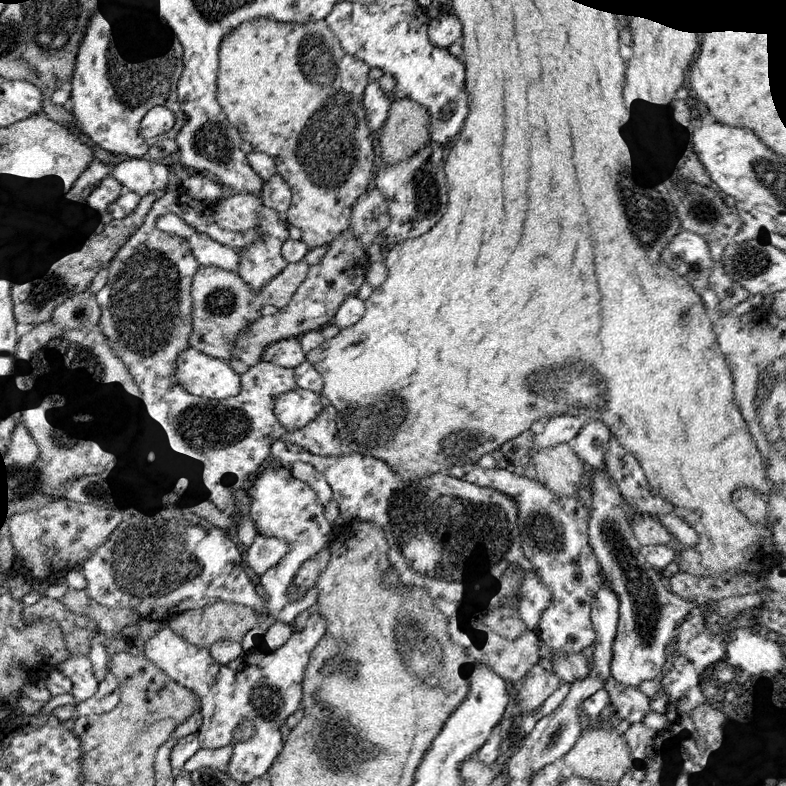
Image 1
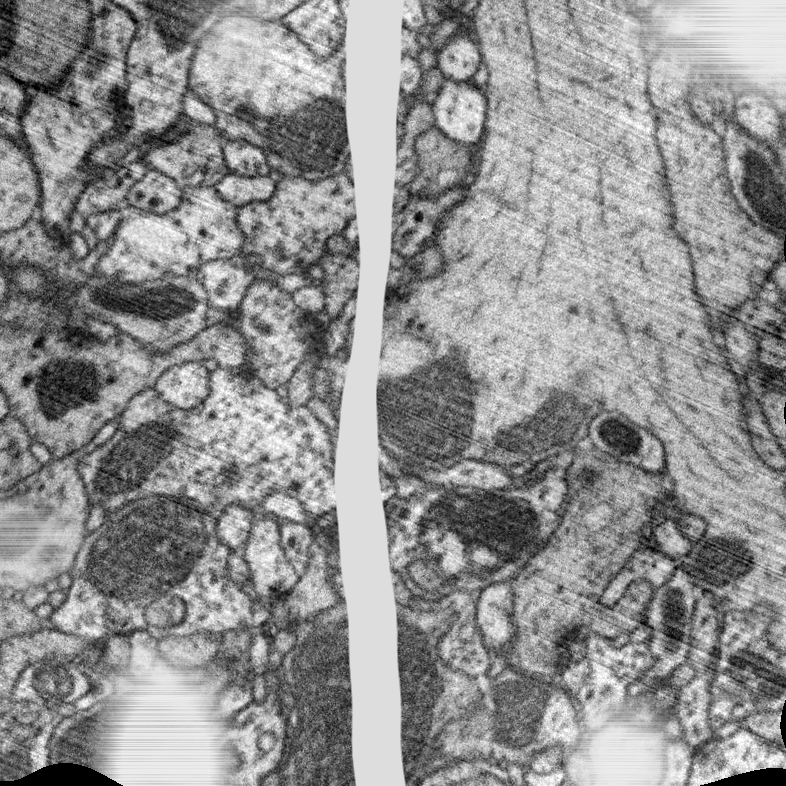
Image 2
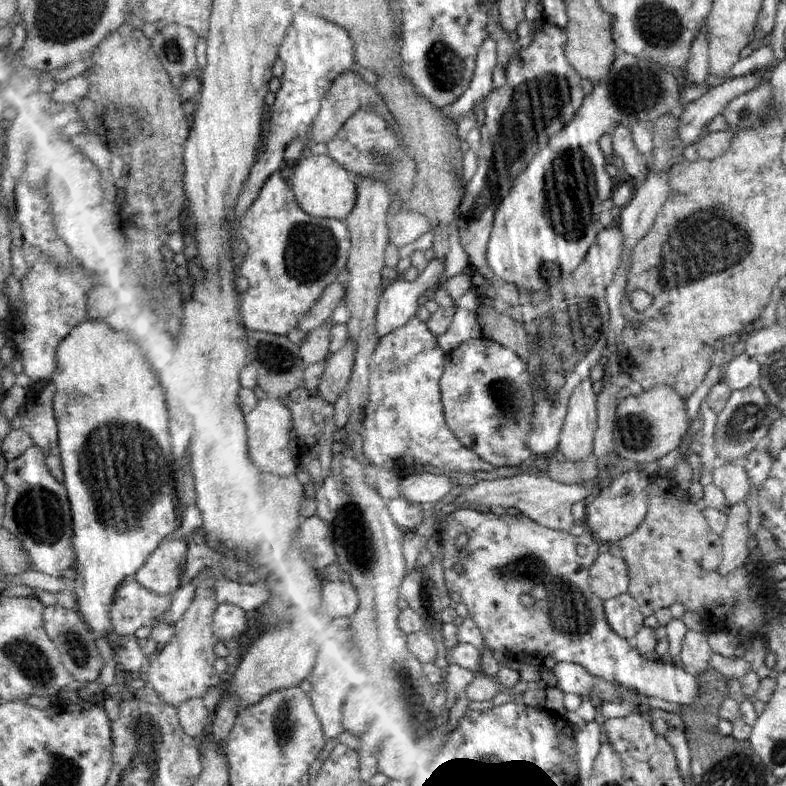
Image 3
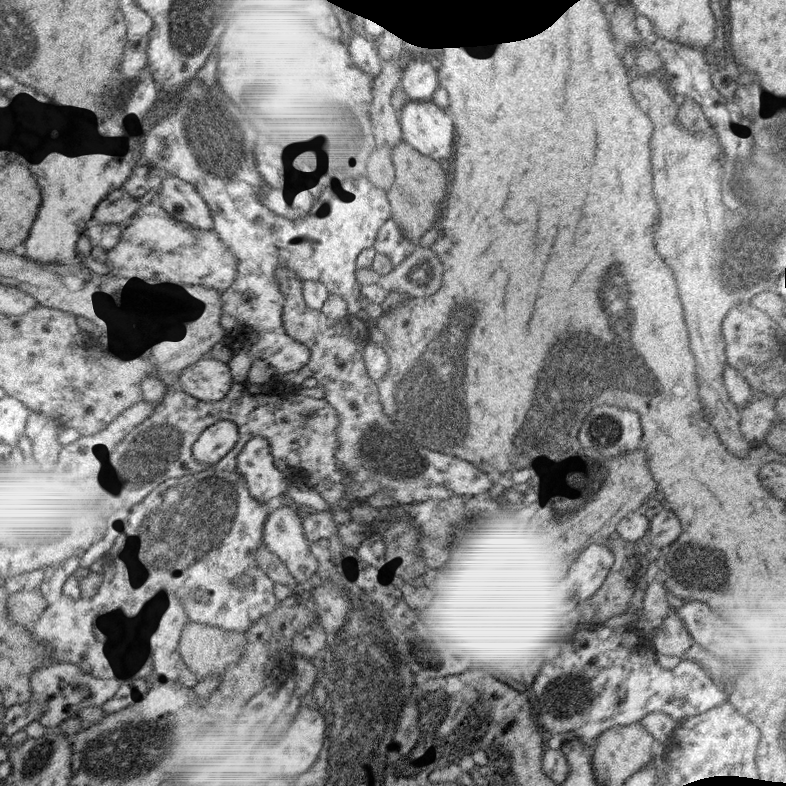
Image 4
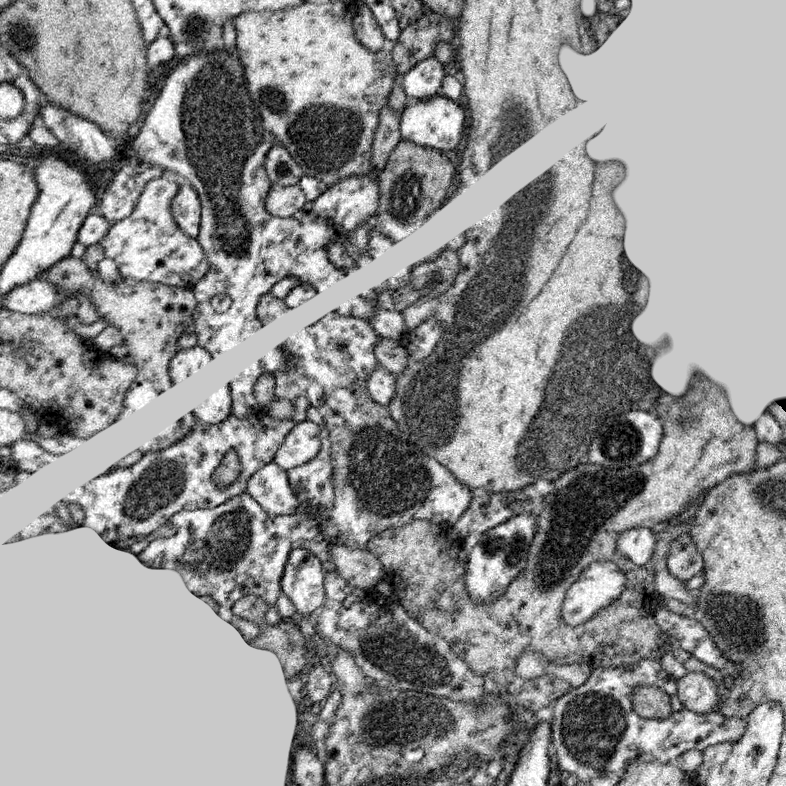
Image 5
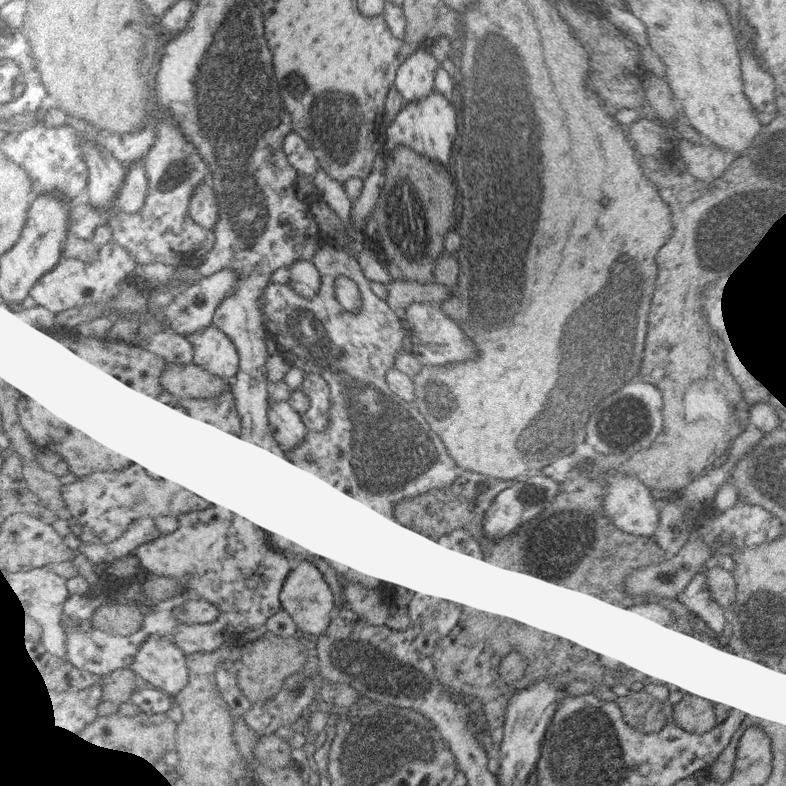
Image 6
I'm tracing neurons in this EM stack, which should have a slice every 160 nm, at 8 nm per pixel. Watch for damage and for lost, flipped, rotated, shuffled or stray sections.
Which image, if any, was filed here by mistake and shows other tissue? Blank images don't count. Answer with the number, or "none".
3

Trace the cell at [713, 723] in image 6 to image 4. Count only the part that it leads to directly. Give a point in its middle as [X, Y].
[673, 639]

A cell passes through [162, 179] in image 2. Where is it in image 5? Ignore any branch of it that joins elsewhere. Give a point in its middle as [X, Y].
[186, 207]

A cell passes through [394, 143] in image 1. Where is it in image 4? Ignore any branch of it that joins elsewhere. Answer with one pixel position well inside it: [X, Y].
[420, 182]

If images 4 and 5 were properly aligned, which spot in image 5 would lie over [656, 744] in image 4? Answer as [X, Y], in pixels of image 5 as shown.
[673, 777]

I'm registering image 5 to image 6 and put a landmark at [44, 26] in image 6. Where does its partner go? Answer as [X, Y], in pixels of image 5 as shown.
[47, 46]

